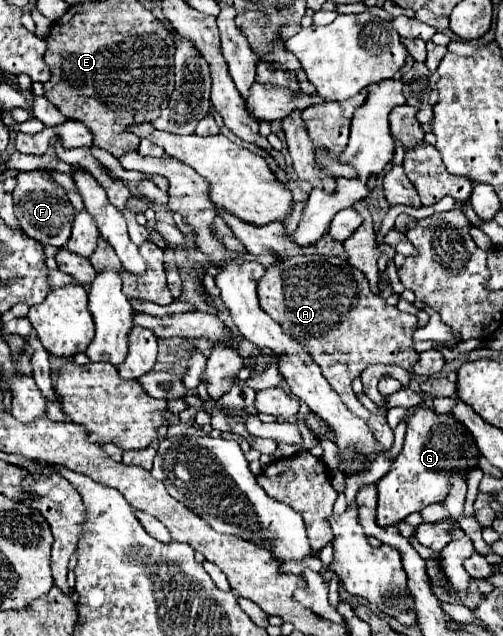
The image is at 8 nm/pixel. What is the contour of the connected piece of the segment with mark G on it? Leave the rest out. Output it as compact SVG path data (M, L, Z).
M414 408L406 418L408 430L404 448L392 462L390 472L378 482L378 526L396 526L412 512L442 502L450 490L450 478L458 472L466 474L472 464L478 464L478 448L468 430L454 420L452 414L436 414L432 408Z

